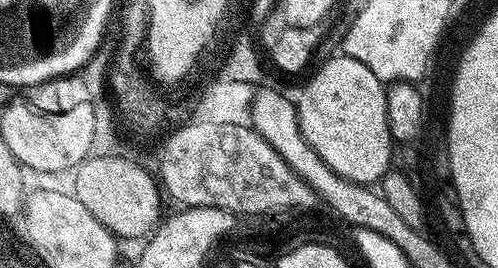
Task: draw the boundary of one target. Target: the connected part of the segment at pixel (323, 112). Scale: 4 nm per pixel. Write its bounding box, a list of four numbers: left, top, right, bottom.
[297,53,393,185]

